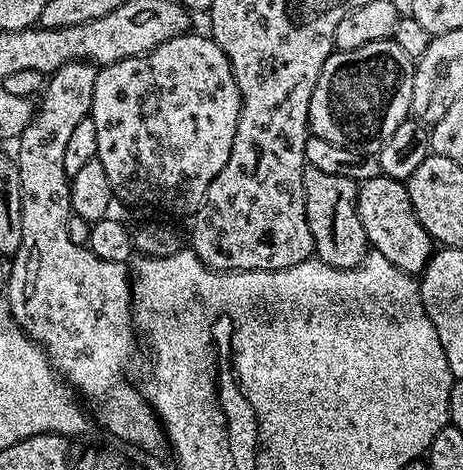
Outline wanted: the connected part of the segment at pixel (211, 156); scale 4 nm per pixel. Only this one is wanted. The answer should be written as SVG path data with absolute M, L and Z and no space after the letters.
M186 32L159 44L150 54L140 54L127 60L119 60L110 66L100 67L95 80L95 96L93 97L93 109L91 117L95 124L95 144L97 145L97 158L103 164L107 172L107 180L111 180L114 199L118 203L126 202L129 206L142 206L145 210L162 210L173 218L185 218L196 214L197 209L203 204L207 196L207 188L219 172L223 172L223 164L227 164L227 156L231 156L231 144L235 136L235 128L239 124L239 112L241 111L241 97L239 96L239 84L235 84L233 69L229 63L229 57L215 44L212 36L204 33L193 34Z

